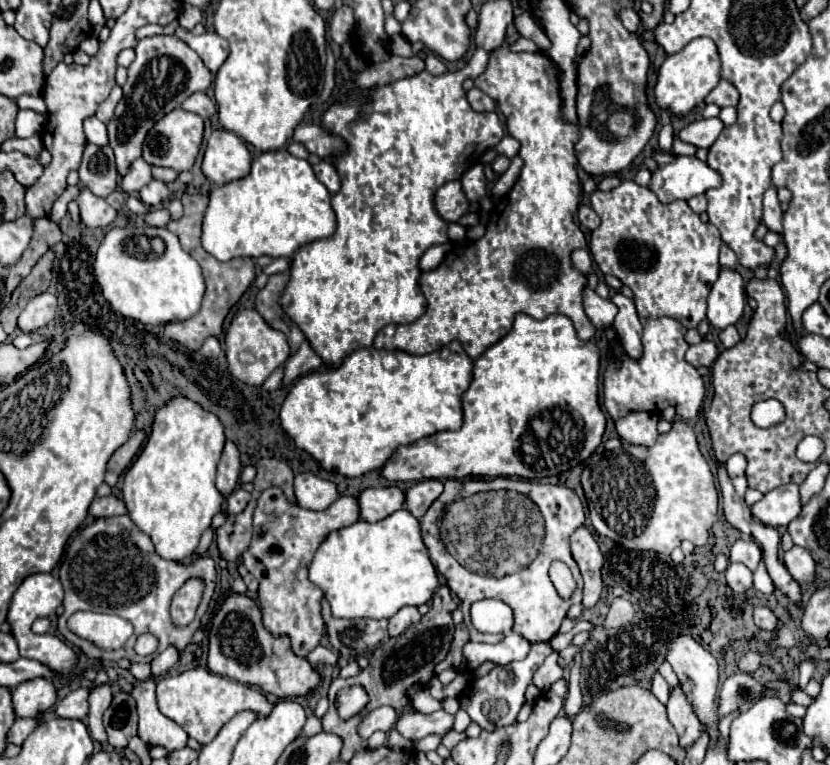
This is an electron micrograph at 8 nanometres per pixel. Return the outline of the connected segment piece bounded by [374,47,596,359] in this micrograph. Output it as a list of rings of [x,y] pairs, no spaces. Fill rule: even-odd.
[[[498,47],[498,49],[494,49],[494,51],[490,53],[488,67],[486,67],[486,71],[484,71],[482,75],[478,75],[478,77],[474,79],[474,85],[476,85],[478,89],[482,89],[484,93],[488,93],[488,95],[498,103],[500,111],[502,111],[504,117],[506,117],[508,133],[510,133],[514,139],[520,141],[520,153],[518,153],[518,155],[522,157],[524,167],[522,167],[522,171],[520,171],[520,177],[518,177],[518,181],[514,183],[514,187],[492,207],[492,211],[490,211],[490,223],[488,223],[488,229],[486,229],[484,237],[478,239],[478,241],[468,243],[466,247],[452,247],[452,251],[444,257],[444,261],[438,265],[438,269],[420,275],[420,279],[418,279],[418,281],[420,281],[420,289],[422,289],[422,293],[424,293],[424,297],[426,297],[426,301],[428,301],[426,315],[422,315],[424,319],[418,319],[418,321],[414,321],[414,323],[410,323],[410,325],[386,325],[384,329],[378,331],[378,335],[376,335],[376,339],[374,339],[374,347],[376,347],[376,349],[382,349],[382,347],[384,347],[386,351],[400,349],[400,351],[406,351],[406,353],[412,353],[412,355],[426,355],[426,353],[436,351],[440,345],[446,345],[446,343],[450,343],[452,339],[458,339],[458,341],[462,343],[466,355],[468,355],[470,359],[478,359],[478,355],[482,355],[490,345],[494,345],[496,341],[500,341],[500,339],[512,329],[514,317],[516,317],[518,313],[526,313],[526,315],[530,315],[530,317],[534,317],[534,319],[546,319],[546,317],[552,315],[552,313],[564,313],[564,315],[568,315],[568,317],[572,319],[574,329],[576,329],[576,333],[578,333],[580,339],[584,339],[584,341],[594,339],[596,329],[594,329],[594,325],[590,323],[590,319],[586,317],[584,307],[582,307],[582,289],[586,287],[588,277],[574,267],[572,257],[570,257],[574,249],[588,249],[588,243],[586,243],[586,237],[584,237],[584,233],[580,231],[580,227],[574,223],[574,215],[576,215],[576,211],[578,211],[578,197],[580,197],[580,181],[578,181],[578,173],[576,173],[576,155],[574,155],[574,143],[578,141],[578,127],[576,127],[576,125],[568,125],[568,123],[564,123],[564,121],[560,119],[560,103],[562,103],[562,101],[560,101],[560,89],[558,89],[558,69],[556,69],[556,65],[554,65],[544,53],[540,53],[540,51],[536,51],[536,53],[512,53],[508,47]]]

